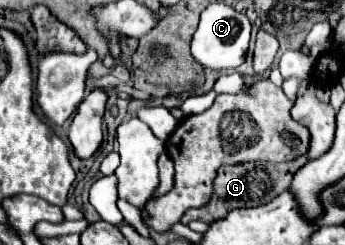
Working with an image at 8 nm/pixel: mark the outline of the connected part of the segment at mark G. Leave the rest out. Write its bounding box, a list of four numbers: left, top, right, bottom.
[181,156,307,224]

